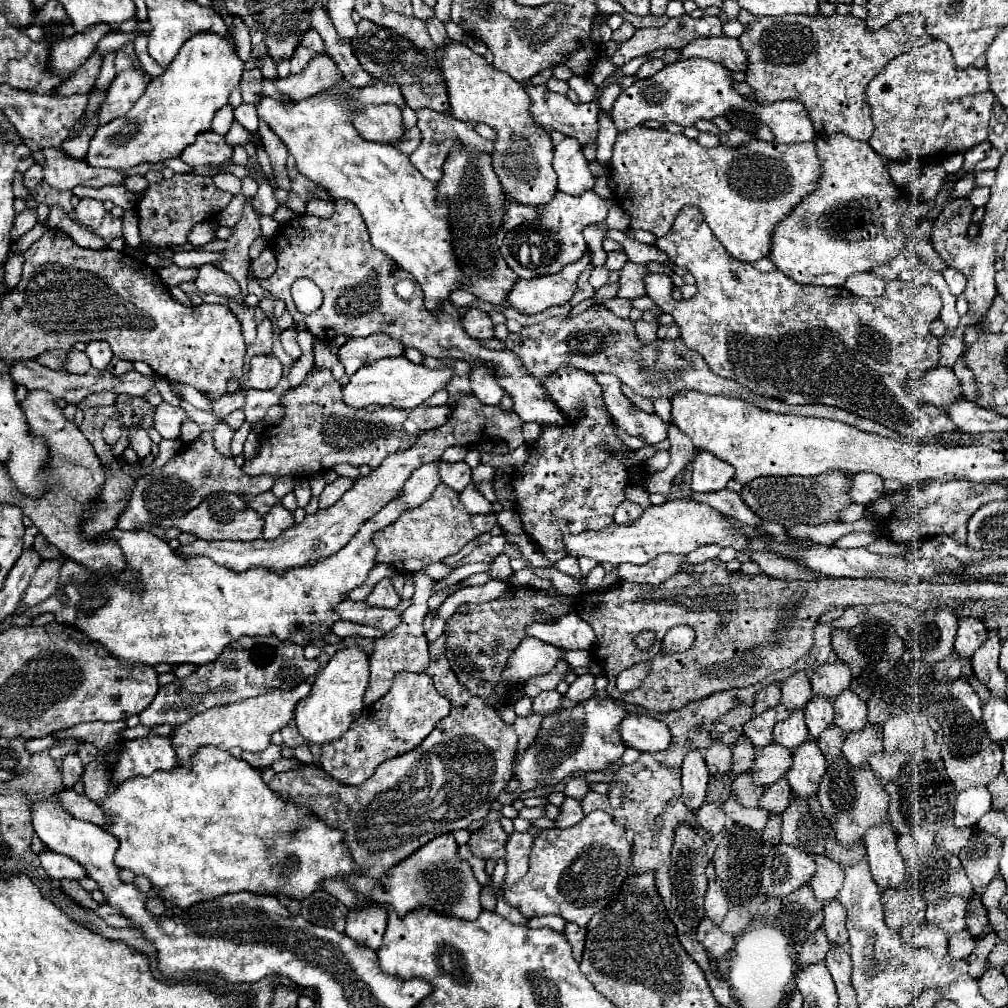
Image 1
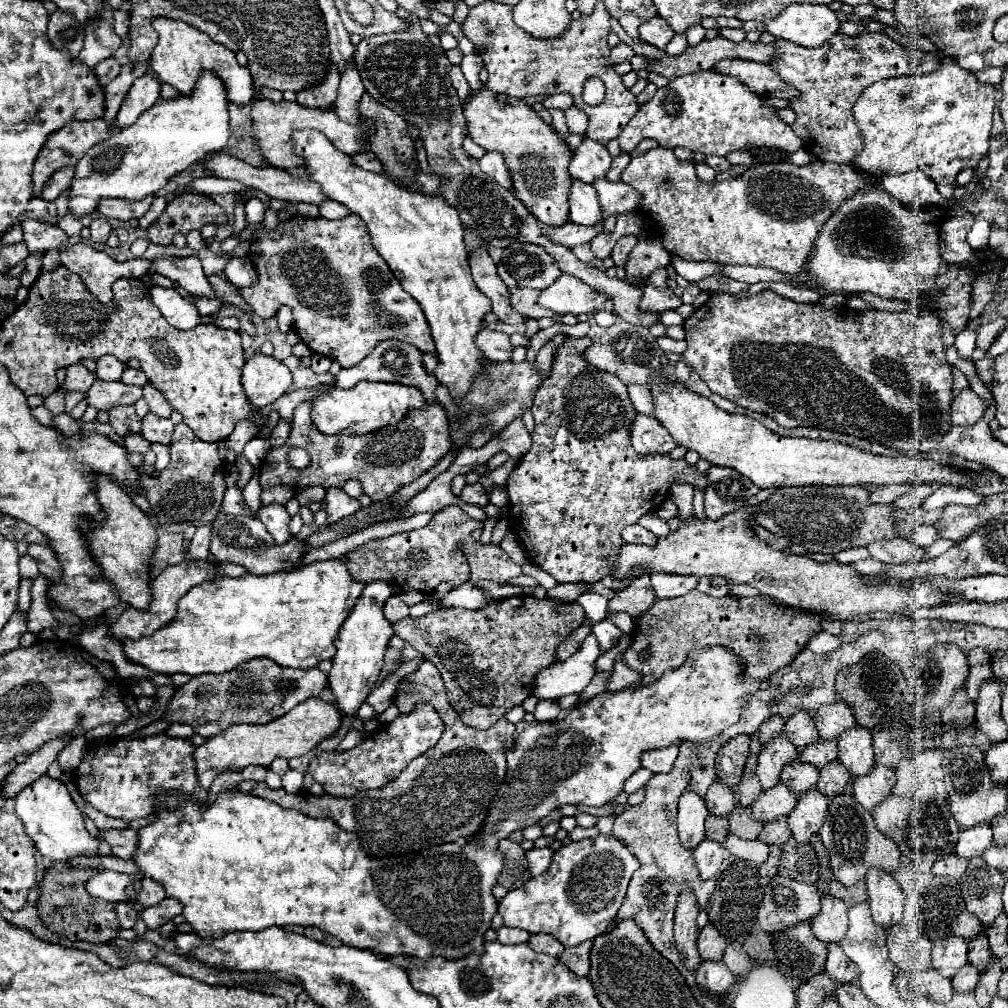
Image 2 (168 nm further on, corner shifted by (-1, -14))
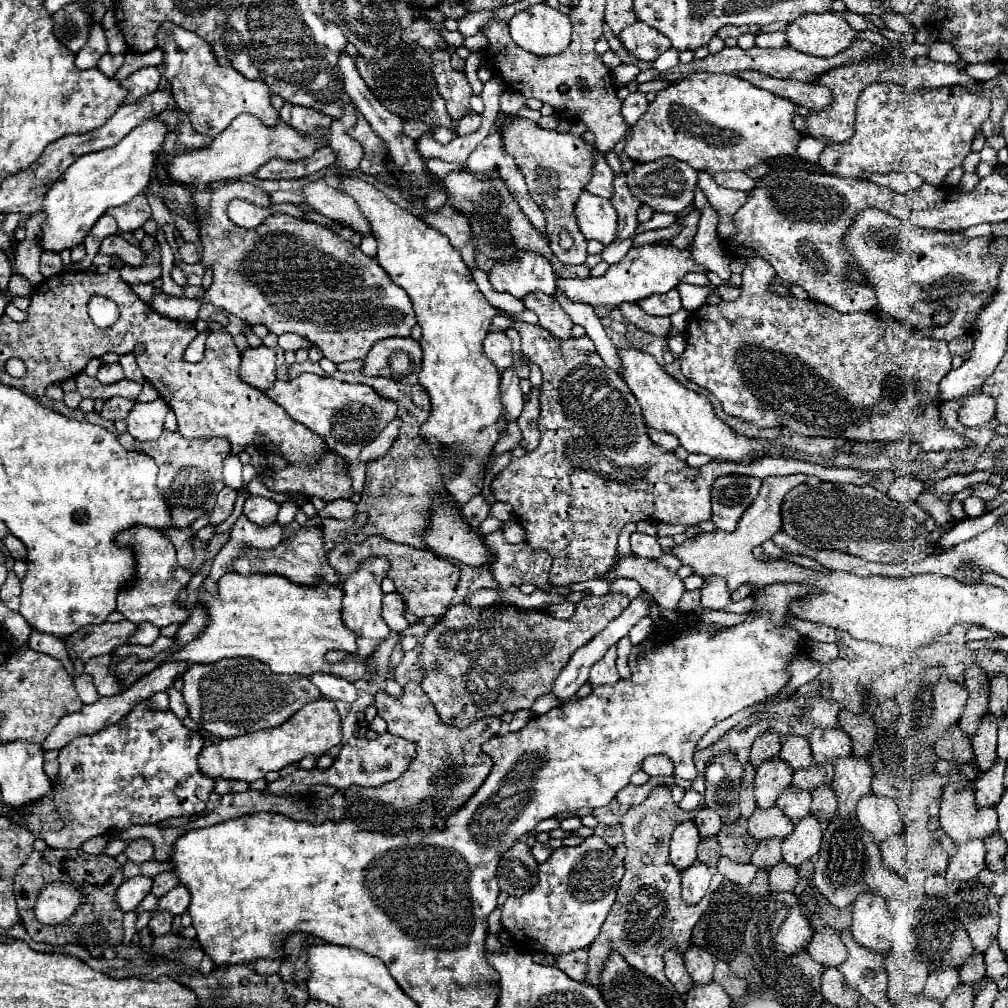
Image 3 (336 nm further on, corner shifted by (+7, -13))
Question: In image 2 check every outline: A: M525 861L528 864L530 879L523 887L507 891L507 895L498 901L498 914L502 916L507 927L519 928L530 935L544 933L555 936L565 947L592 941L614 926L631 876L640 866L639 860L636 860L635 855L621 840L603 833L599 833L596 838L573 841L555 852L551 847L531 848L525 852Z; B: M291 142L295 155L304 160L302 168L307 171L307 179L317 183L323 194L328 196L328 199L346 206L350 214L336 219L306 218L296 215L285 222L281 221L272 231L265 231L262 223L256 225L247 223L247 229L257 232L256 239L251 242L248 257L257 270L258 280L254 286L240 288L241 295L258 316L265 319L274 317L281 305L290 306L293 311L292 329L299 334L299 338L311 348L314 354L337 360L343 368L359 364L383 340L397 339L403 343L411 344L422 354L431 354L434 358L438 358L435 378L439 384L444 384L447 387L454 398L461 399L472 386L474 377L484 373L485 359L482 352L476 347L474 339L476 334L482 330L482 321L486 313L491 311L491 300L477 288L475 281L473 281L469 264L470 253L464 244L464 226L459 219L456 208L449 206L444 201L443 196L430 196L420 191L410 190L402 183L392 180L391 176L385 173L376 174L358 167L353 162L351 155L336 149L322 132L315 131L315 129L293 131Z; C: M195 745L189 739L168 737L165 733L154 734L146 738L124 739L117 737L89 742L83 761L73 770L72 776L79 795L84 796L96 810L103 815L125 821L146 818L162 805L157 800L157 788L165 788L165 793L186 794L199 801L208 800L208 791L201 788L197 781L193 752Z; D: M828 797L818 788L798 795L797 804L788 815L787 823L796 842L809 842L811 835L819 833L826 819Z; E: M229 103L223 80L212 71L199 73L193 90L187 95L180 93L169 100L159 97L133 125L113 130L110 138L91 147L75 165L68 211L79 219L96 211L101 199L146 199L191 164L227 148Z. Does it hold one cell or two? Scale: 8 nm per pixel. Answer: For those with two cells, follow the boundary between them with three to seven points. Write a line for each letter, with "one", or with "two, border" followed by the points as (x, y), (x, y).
A: two, border (554, 852), (546, 869), (535, 877), (530, 877)
B: two, border (350, 213), (363, 222), (374, 249), (400, 286), (418, 303), (438, 357)
C: one
D: one
E: one

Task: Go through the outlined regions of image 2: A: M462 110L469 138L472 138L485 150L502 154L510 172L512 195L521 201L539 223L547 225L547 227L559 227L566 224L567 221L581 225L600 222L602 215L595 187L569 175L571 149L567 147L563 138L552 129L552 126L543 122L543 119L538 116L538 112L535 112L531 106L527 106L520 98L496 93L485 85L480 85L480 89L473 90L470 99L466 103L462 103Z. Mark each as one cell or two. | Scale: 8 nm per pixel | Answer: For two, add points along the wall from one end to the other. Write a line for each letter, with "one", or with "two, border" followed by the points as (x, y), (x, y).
A: two, border (572, 178), (567, 195), (568, 220)

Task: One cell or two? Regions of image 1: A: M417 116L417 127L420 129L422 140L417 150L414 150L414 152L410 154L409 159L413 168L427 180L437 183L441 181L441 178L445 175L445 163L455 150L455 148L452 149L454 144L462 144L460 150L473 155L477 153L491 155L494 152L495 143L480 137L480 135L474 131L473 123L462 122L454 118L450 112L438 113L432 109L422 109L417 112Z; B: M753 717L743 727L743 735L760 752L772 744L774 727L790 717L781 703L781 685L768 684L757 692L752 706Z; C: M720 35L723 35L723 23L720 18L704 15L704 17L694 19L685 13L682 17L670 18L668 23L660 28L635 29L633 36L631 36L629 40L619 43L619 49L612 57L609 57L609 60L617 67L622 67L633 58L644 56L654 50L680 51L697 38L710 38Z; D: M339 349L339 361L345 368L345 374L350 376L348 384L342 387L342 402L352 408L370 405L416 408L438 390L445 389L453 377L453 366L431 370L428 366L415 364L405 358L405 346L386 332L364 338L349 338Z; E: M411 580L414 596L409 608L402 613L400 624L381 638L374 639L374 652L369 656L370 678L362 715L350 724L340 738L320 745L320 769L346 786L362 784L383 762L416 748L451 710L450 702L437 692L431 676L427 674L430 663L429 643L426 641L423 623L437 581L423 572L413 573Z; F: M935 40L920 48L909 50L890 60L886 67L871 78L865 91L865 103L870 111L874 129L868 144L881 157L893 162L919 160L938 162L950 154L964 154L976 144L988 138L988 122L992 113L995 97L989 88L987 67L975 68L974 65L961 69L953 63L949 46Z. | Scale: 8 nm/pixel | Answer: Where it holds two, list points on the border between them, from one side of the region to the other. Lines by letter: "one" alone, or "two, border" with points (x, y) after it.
A: one
B: two, border (781, 703), (767, 709), (753, 715)
C: one
D: two, border (402, 355), (386, 356), (369, 364), (364, 364), (350, 376)
E: two, border (426, 673), (400, 672), (392, 680), (391, 686), (384, 695), (365, 705)
F: one

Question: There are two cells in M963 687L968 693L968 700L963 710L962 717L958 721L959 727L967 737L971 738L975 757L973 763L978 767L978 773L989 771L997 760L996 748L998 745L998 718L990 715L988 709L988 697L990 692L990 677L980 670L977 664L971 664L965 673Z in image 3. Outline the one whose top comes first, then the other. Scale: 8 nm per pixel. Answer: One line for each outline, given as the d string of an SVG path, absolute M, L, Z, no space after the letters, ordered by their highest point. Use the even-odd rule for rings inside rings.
M971 664L964 679L963 687L968 693L968 700L958 724L963 733L972 738L979 729L980 720L987 713L990 677L977 664Z
M987 712L980 720L976 735L971 738L975 757L973 763L978 767L978 773L989 771L997 760L998 718Z

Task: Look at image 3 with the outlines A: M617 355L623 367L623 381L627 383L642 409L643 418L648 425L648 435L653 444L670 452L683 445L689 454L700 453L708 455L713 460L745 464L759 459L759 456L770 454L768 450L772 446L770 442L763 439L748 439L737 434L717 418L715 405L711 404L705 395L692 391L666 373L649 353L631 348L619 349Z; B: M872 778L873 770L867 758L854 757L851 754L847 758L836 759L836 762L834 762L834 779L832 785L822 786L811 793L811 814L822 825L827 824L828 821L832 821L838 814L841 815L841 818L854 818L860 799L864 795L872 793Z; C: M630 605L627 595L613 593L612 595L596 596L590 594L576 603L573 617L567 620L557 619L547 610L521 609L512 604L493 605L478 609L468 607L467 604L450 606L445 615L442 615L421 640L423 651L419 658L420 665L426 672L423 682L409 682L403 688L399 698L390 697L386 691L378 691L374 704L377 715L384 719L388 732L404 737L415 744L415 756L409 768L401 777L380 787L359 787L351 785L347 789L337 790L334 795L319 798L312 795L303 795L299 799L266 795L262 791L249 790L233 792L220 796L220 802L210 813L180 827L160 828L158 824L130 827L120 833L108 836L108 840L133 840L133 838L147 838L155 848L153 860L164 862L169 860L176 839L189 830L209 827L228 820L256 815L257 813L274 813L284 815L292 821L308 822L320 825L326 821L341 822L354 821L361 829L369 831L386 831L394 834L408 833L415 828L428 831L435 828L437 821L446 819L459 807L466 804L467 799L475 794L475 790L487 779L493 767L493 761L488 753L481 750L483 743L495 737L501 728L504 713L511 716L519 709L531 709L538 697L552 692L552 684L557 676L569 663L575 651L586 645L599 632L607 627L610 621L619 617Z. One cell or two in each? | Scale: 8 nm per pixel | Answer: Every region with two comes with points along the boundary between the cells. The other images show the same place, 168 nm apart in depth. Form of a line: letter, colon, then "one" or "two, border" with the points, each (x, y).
A: two, border (648, 428), (652, 427), (659, 431), (670, 432), (678, 439), (680, 444)
B: two, border (830, 785), (837, 800), (838, 813)
C: two, border (420, 684), (438, 716), (447, 724), (462, 728), (486, 716), (498, 716), (500, 718)

